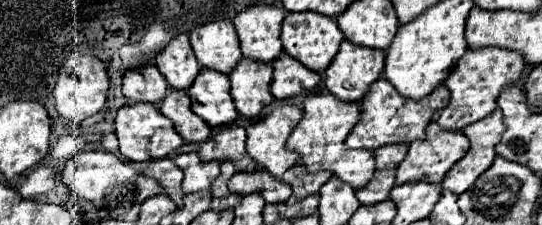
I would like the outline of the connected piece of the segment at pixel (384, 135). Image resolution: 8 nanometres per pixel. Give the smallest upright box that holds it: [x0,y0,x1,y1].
[344,77,450,151]

